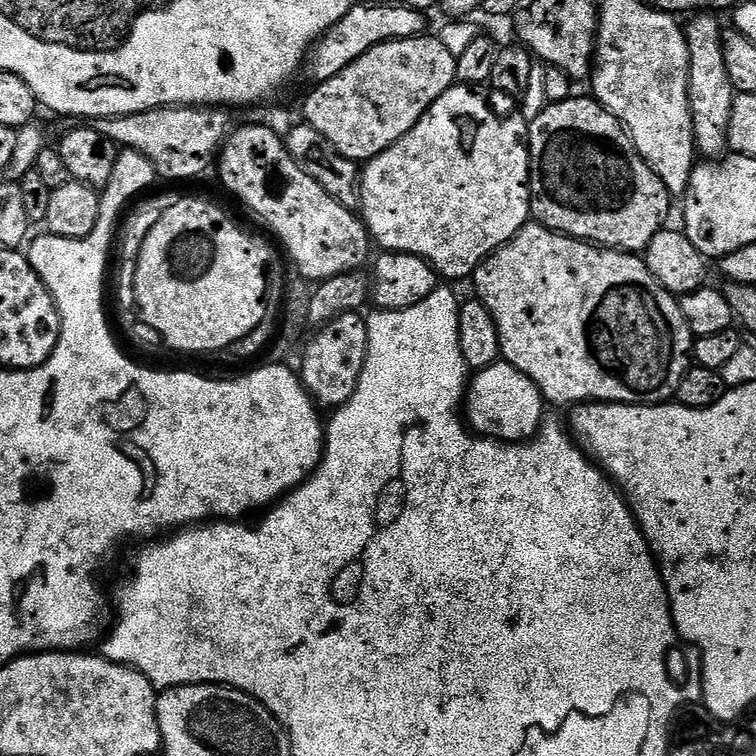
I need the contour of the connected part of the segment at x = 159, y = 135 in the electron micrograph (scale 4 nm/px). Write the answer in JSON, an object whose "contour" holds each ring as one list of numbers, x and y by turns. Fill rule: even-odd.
{"contour":[[169,106,166,108,151,108,145,112,135,112,129,116,110,116,95,121,94,127,98,134,110,138,121,149,138,152,150,158,157,177,163,180,192,180,200,176,208,167,213,167,221,144,227,138,234,121,227,116,220,106]]}

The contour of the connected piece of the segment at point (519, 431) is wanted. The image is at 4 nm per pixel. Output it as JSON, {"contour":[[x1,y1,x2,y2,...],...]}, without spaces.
{"contour":[[497,362,489,368,479,369,466,389,467,423,473,433,484,438,509,442,531,440,542,427,544,408,546,401,534,382,507,362]]}

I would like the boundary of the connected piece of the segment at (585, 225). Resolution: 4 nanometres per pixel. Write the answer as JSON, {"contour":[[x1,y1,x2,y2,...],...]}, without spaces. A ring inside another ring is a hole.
{"contour":[[587,95,548,104,530,121,526,128,526,143,530,158,532,216,535,223,543,224,552,232,561,232,576,240,586,240,602,248,633,254,643,253,650,238,665,227,668,207,674,204,662,178,636,152,628,132,607,112,600,101]]}

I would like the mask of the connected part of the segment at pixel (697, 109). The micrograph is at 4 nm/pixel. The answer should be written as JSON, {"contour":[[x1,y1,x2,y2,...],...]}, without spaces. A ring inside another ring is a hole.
{"contour":[[696,14,689,24,683,25,684,37,690,54,688,71,688,101,692,111,692,129,696,139,696,151,704,158,720,158,728,148,728,127,732,113,734,89,726,70,722,27,712,14]]}

